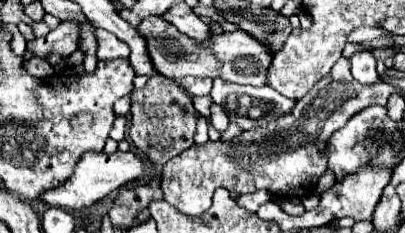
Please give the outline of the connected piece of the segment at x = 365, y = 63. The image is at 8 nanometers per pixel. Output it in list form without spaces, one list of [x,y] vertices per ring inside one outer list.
[[[359,51],[351,57],[351,73],[363,85],[375,85],[375,81],[379,81],[379,73],[375,65],[377,61],[371,55],[371,51]]]

